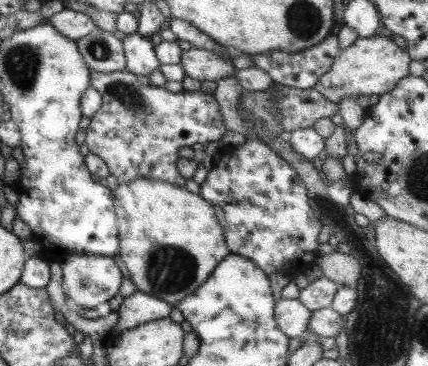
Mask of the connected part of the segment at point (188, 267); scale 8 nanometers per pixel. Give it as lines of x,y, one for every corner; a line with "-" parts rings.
158,179
118,183
112,191
116,214
118,253
136,290
170,306
194,291
229,254
224,231
214,209
199,194

